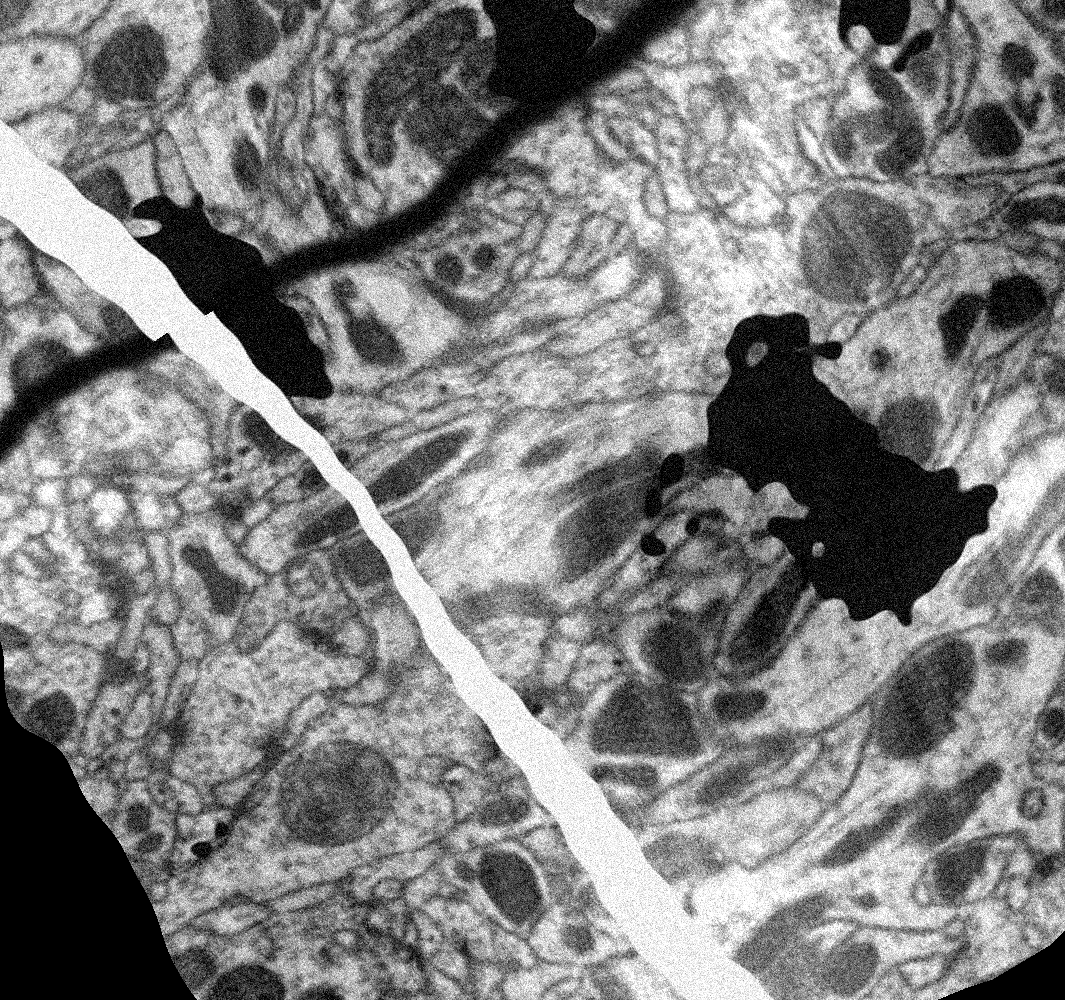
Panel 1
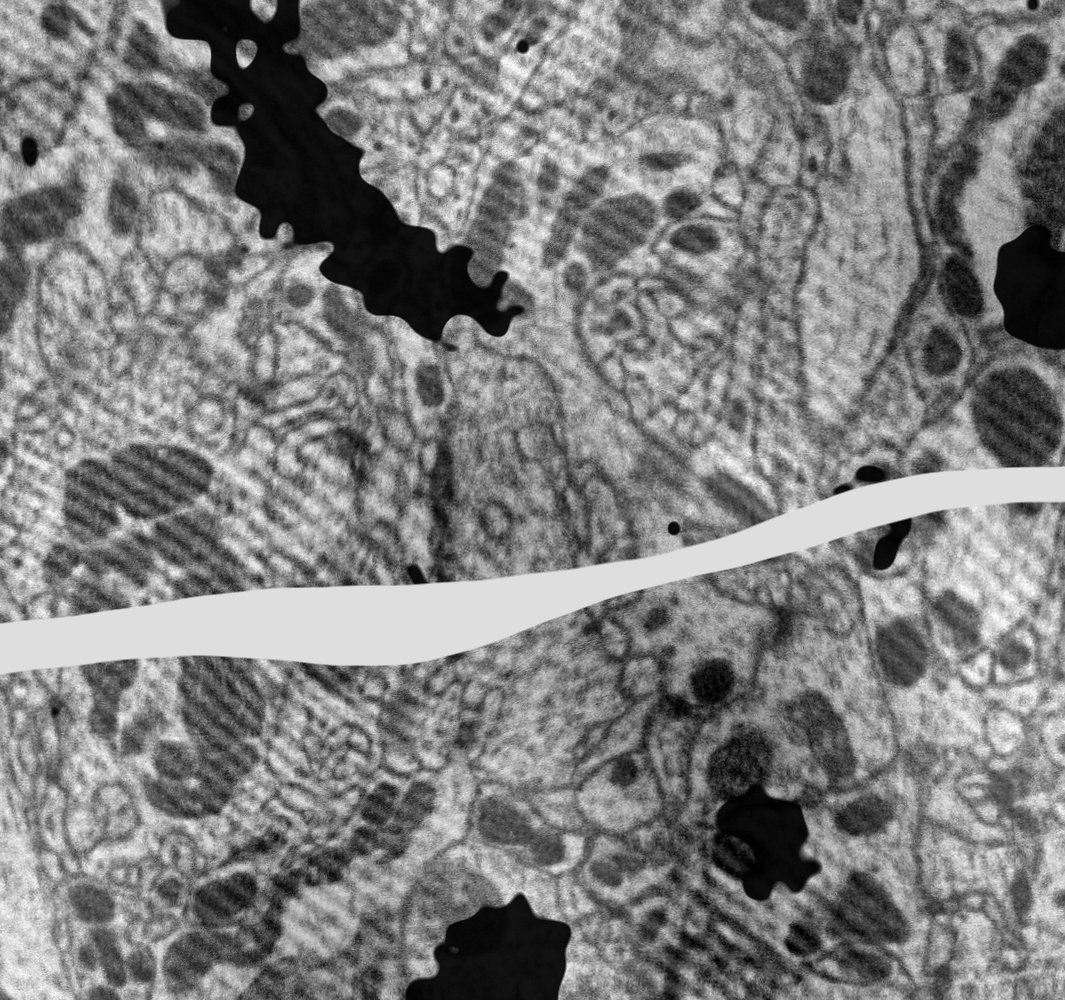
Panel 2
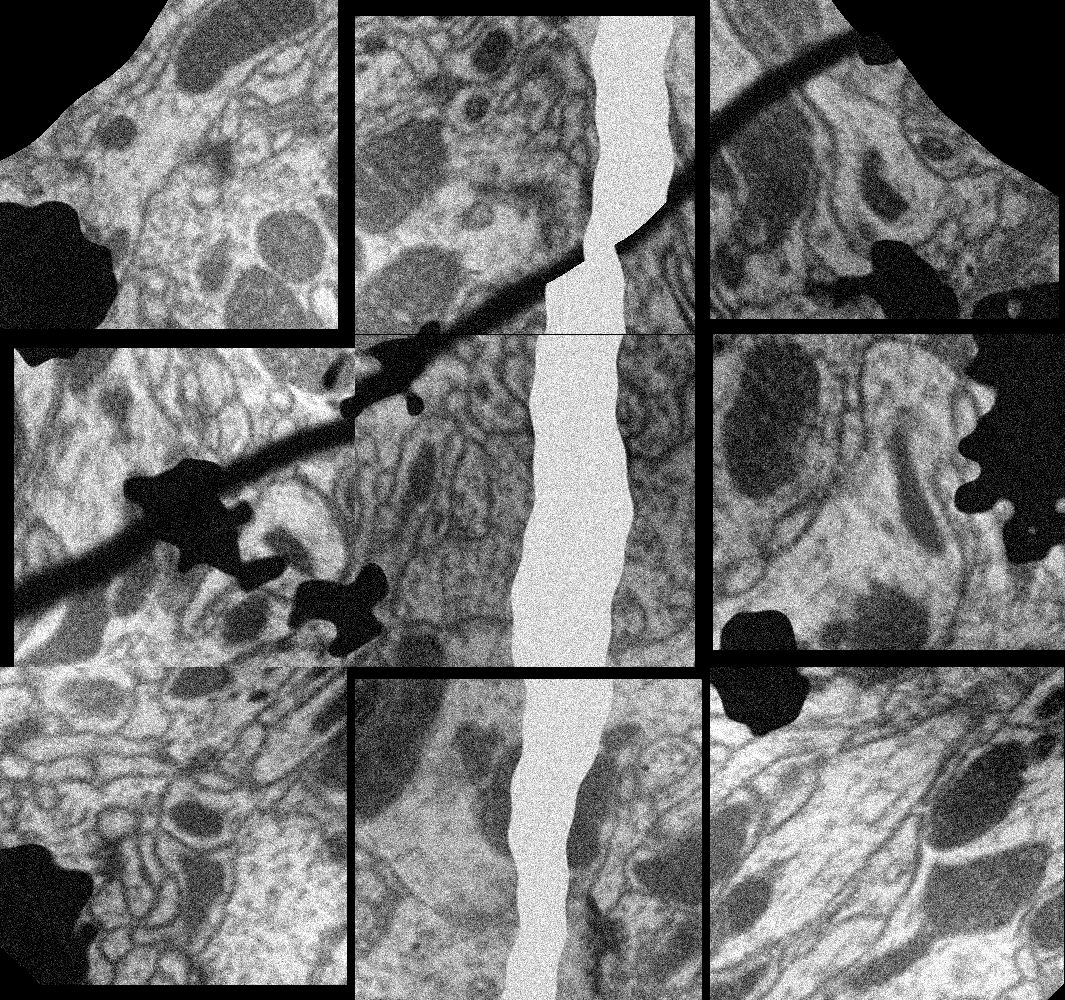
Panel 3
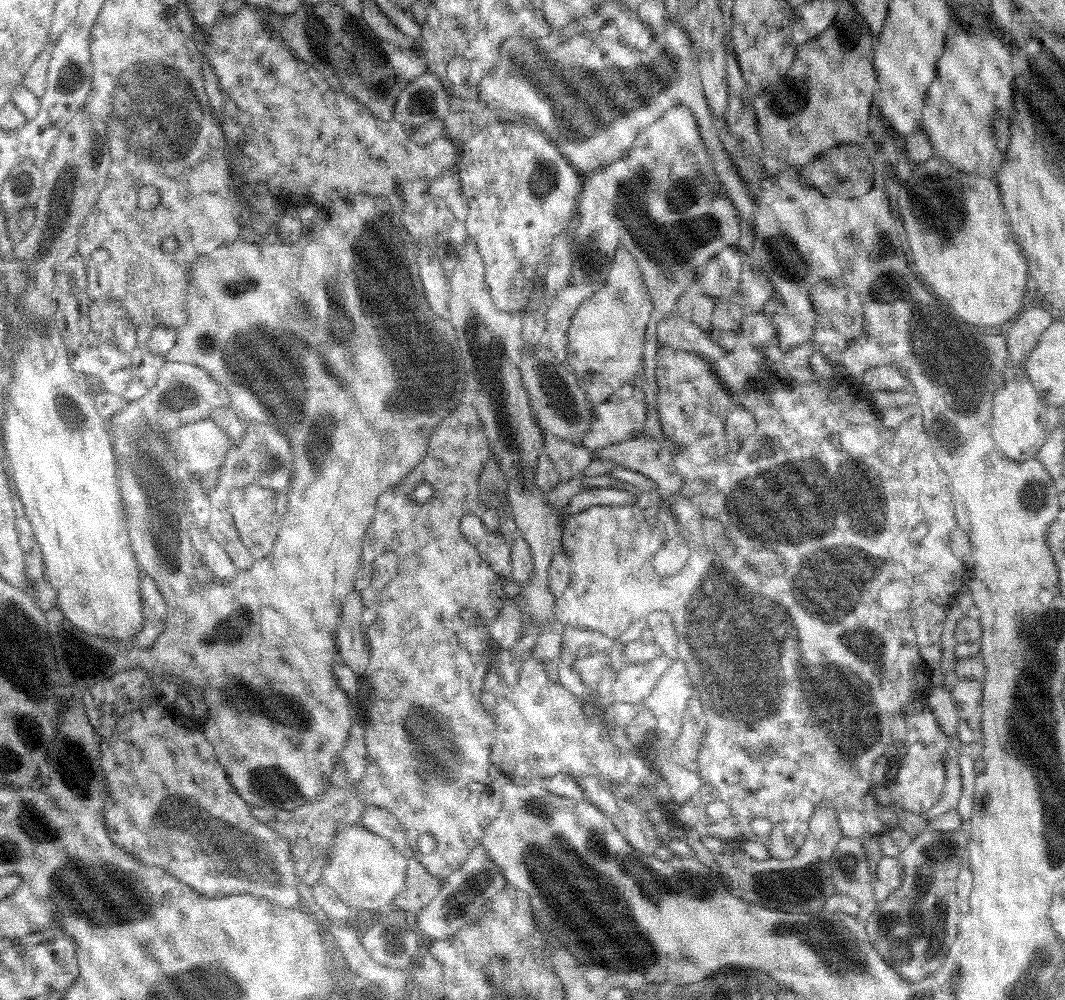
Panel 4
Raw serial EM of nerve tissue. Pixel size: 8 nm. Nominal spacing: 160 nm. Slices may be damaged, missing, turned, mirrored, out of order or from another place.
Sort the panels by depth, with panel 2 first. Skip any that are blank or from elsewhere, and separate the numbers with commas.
2, 4, 3, 1

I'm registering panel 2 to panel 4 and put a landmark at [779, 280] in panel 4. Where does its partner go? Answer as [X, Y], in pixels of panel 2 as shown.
[126, 250]

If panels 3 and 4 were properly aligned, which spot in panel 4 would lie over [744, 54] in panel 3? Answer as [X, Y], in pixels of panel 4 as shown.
[722, 965]

